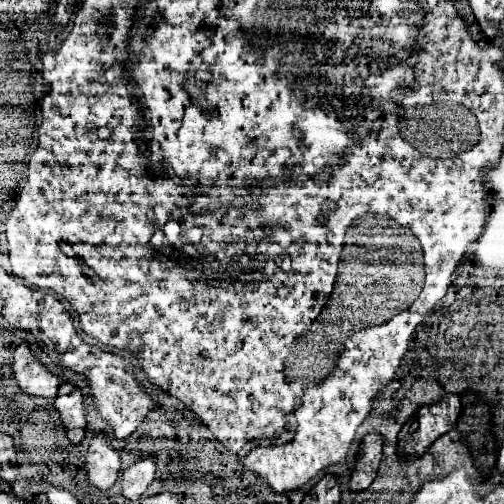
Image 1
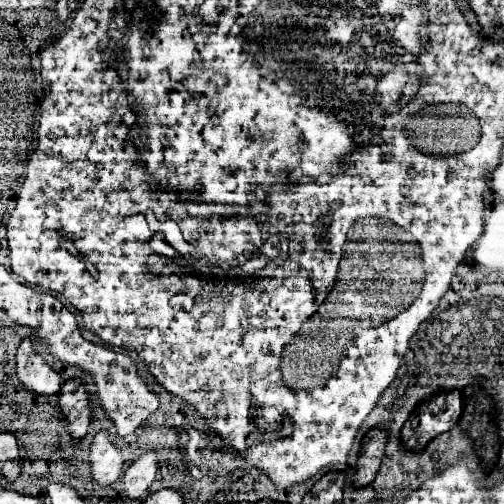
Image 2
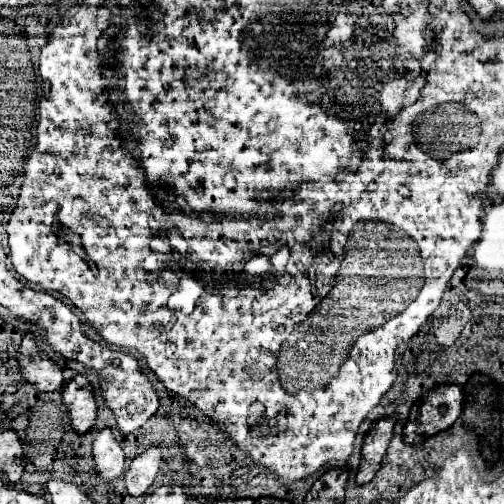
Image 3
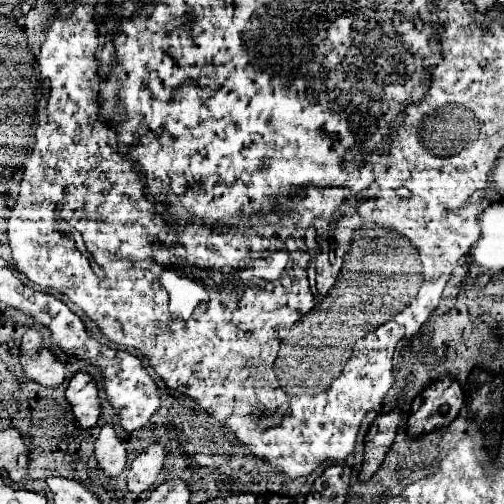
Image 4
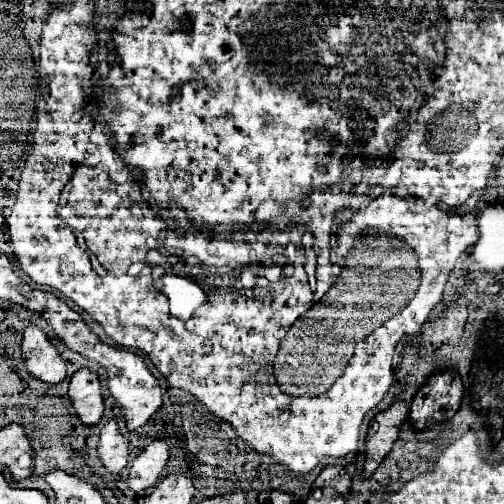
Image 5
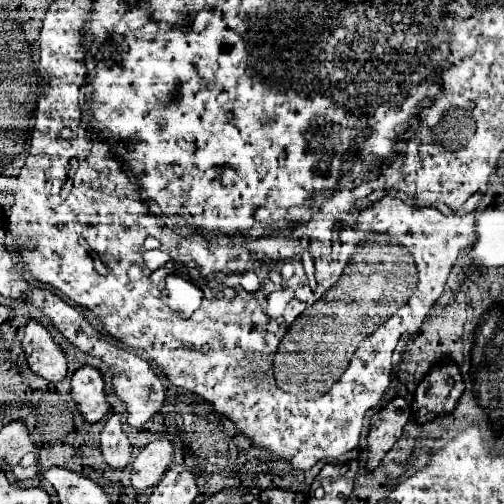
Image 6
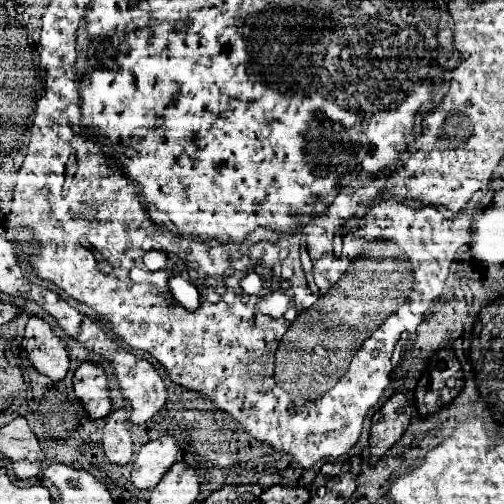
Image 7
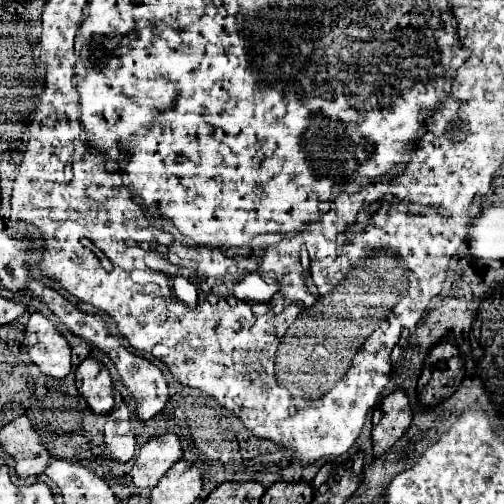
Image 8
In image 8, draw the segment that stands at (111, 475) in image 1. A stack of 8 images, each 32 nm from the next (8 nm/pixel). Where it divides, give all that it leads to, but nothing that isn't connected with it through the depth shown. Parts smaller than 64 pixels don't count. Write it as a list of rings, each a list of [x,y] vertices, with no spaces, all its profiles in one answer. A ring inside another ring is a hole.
[[[122,404],[120,408],[112,410],[108,416],[108,422],[104,426],[104,442],[108,446],[110,458],[128,462],[138,446],[138,436],[132,432],[132,410],[128,404]]]

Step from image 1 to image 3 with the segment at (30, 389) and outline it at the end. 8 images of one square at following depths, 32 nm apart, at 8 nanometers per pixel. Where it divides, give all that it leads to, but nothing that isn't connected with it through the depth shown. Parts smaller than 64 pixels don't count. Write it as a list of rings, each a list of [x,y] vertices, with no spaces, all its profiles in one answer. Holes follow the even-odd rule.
[[[28,332],[18,348],[18,364],[24,380],[40,386],[40,390],[58,390],[64,384],[64,368],[54,364],[38,346],[38,338]]]

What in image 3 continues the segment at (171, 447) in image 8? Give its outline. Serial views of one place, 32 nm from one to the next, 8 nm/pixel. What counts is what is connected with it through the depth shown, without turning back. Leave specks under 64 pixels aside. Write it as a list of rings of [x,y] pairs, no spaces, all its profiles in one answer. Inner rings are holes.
[[[150,446],[146,452],[136,456],[124,476],[126,490],[134,496],[144,494],[152,486],[154,478],[158,476],[162,462],[164,462],[162,446]]]

